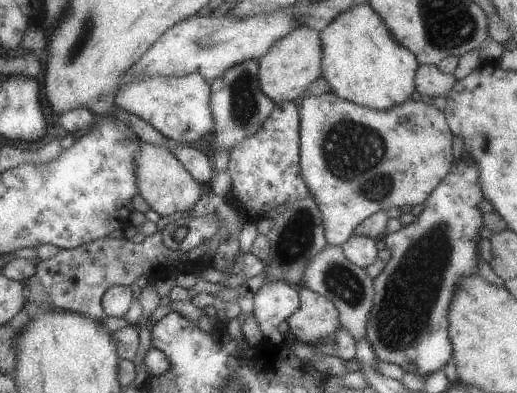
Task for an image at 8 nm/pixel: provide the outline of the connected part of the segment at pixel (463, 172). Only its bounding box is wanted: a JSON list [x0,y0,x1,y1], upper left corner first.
[365,152,484,377]

